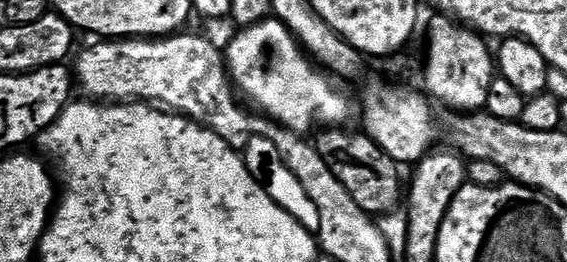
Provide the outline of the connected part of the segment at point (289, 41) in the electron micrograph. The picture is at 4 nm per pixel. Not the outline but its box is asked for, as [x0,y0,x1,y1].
[226,20,352,136]

